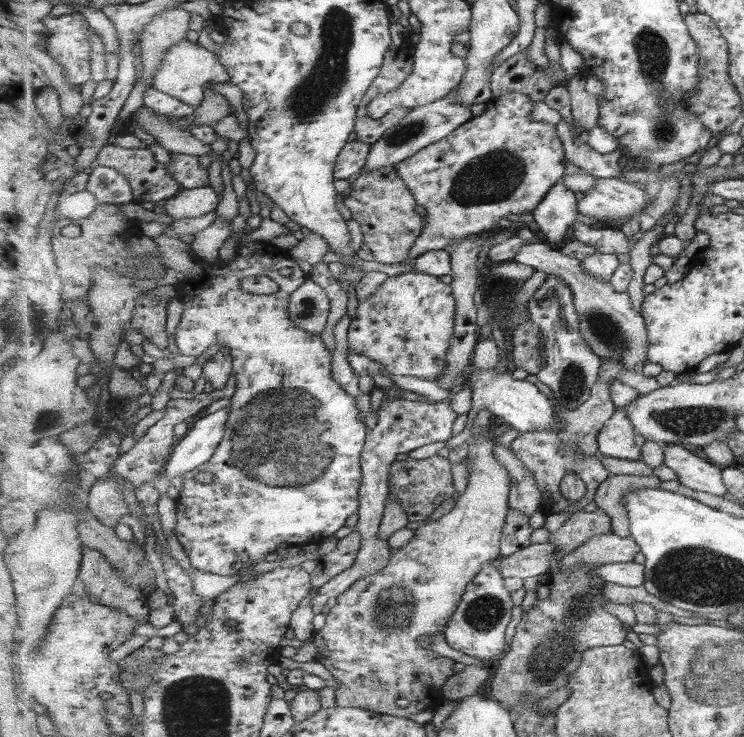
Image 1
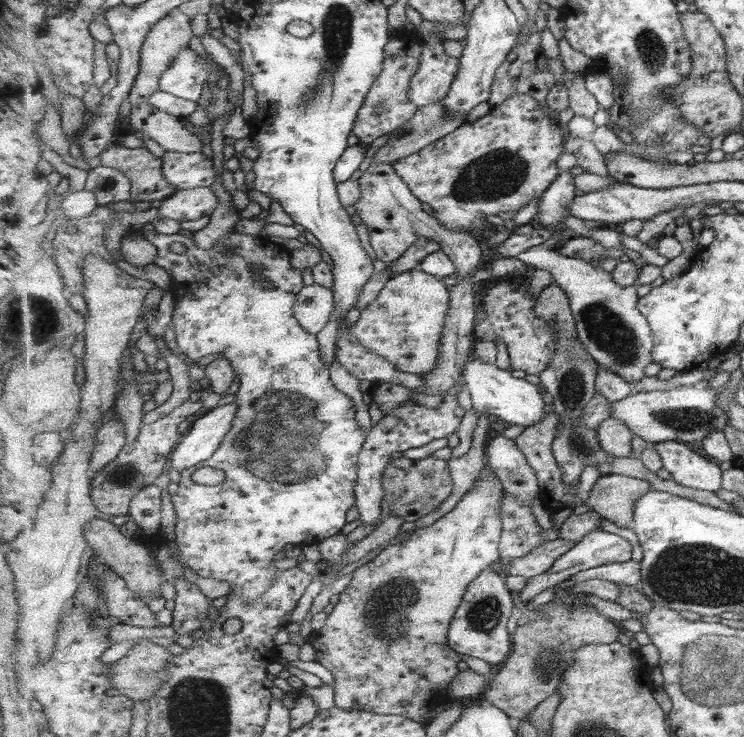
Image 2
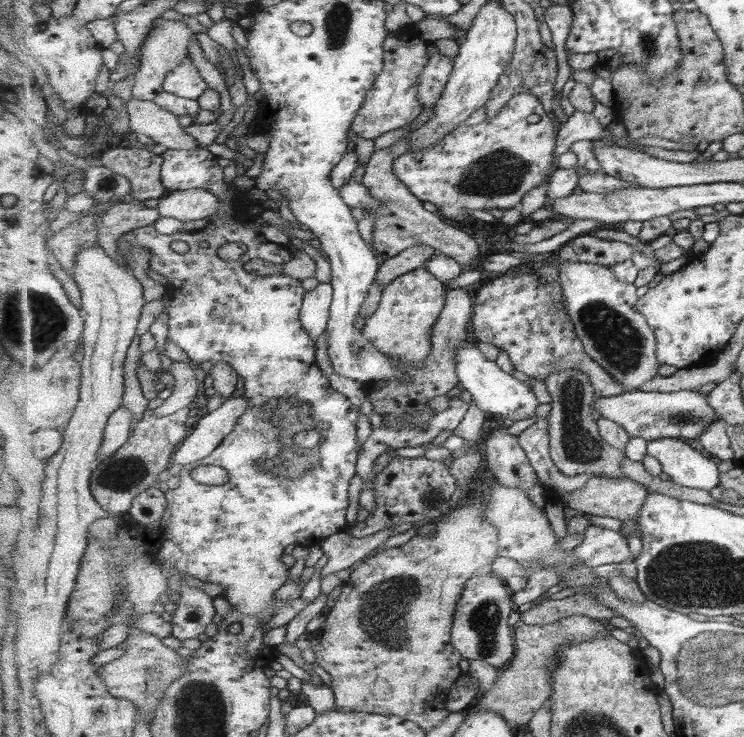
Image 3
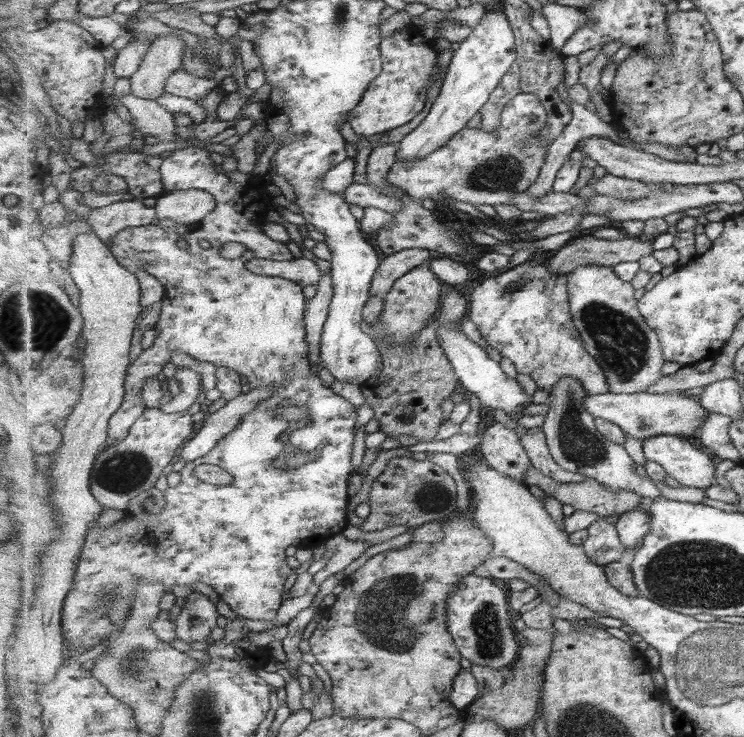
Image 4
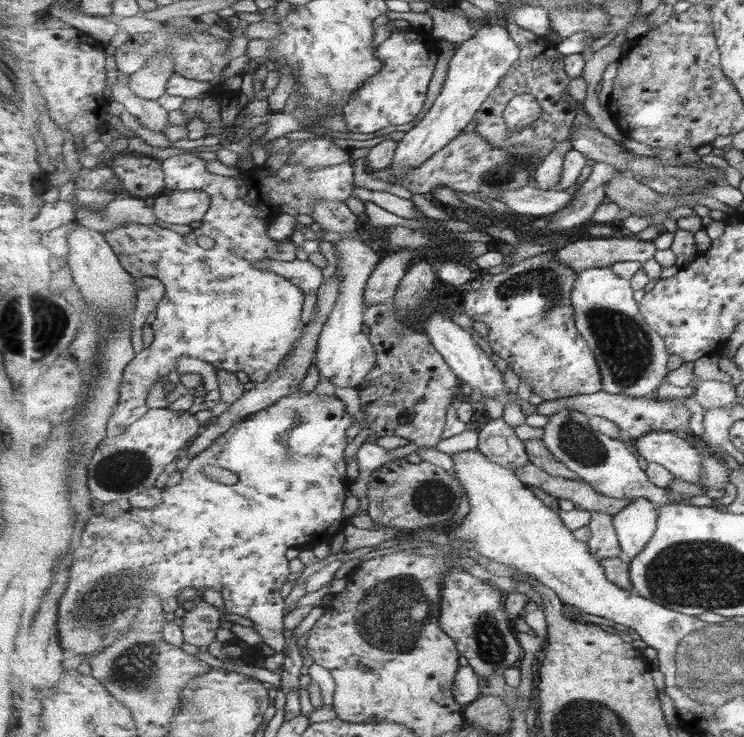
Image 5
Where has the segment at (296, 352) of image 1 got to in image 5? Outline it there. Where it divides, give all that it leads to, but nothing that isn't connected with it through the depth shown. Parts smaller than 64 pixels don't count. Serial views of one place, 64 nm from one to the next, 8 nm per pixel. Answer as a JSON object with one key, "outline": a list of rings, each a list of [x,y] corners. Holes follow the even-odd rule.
{"outline":[[[177,151],[172,157],[162,161],[162,167],[164,173],[166,174],[166,185],[168,186],[170,192],[201,190],[210,196],[211,206],[209,212],[207,212],[207,215],[203,218],[201,223],[193,226],[192,230],[187,232],[184,236],[183,232],[175,232],[175,228],[163,228],[163,226],[155,224],[139,224],[138,222],[122,224],[121,226],[115,227],[104,234],[105,238],[109,241],[109,244],[111,244],[111,246],[115,249],[117,256],[119,256],[120,261],[127,269],[127,272],[130,272],[137,278],[141,276],[154,276],[155,278],[162,280],[163,284],[166,286],[166,295],[164,296],[164,300],[158,305],[156,310],[156,318],[150,324],[154,328],[155,340],[153,341],[153,344],[150,344],[144,351],[138,352],[135,355],[135,358],[126,366],[126,369],[124,370],[124,377],[120,388],[119,404],[117,404],[114,415],[111,416],[111,419],[109,420],[107,427],[108,436],[119,436],[119,434],[127,432],[127,428],[129,428],[131,424],[134,424],[137,420],[141,420],[141,418],[143,418],[143,416],[151,410],[151,408],[149,408],[149,404],[147,404],[147,394],[151,392],[151,388],[153,388],[157,382],[163,382],[166,376],[169,376],[173,370],[177,370],[178,358],[181,358],[182,356],[191,356],[193,358],[198,358],[199,360],[204,360],[205,362],[209,362],[209,364],[214,364],[218,369],[233,372],[240,370],[241,372],[245,372],[249,376],[249,380],[255,384],[265,382],[269,378],[269,375],[279,368],[279,365],[283,362],[283,359],[296,347],[296,342],[302,335],[302,332],[307,325],[301,322],[303,302],[305,302],[305,292],[303,292],[299,286],[293,284],[290,280],[287,280],[284,276],[281,276],[273,271],[266,271],[265,269],[259,270],[255,264],[257,264],[257,262],[261,262],[261,260],[267,260],[268,258],[271,260],[281,261],[297,260],[297,250],[299,250],[299,247],[297,248],[297,244],[293,242],[291,237],[288,239],[283,237],[279,242],[270,237],[270,231],[275,227],[277,218],[284,213],[288,213],[289,215],[302,214],[311,208],[312,202],[316,202],[316,200],[330,200],[333,202],[334,200],[344,201],[347,200],[347,198],[351,198],[354,188],[356,187],[355,184],[353,184],[353,166],[351,164],[352,162],[349,162],[347,164],[326,166],[310,171],[304,167],[304,164],[289,163],[288,165],[284,164],[274,173],[271,173],[271,170],[268,170],[265,167],[261,169],[255,167],[248,171],[240,171],[240,175],[237,176],[221,176],[209,172],[209,170],[207,170],[206,160],[188,153],[188,151]],[[203,235],[212,238],[215,245],[211,248],[203,248],[203,244],[199,244],[199,236]],[[296,388],[291,395],[291,406],[273,406],[273,408],[261,410],[253,416],[247,416],[247,420],[237,423],[231,427],[229,433],[221,437],[218,443],[213,444],[209,450],[205,450],[199,456],[192,459],[188,467],[183,470],[182,481],[175,486],[164,488],[162,494],[163,504],[156,506],[154,509],[135,508],[131,506],[123,514],[108,517],[107,515],[90,516],[85,528],[78,537],[78,545],[73,552],[70,566],[70,577],[67,588],[59,601],[58,610],[58,629],[62,647],[68,655],[89,654],[91,657],[106,650],[116,640],[125,636],[134,624],[134,620],[138,618],[137,611],[141,607],[141,599],[148,596],[148,593],[154,593],[161,600],[167,600],[174,596],[180,596],[183,588],[196,588],[196,590],[205,590],[205,588],[213,588],[222,593],[225,608],[231,612],[238,614],[244,618],[248,618],[254,623],[254,630],[262,637],[269,646],[272,646],[276,653],[281,652],[286,646],[287,638],[283,636],[285,613],[285,598],[281,596],[281,588],[285,586],[287,576],[291,574],[289,570],[289,560],[285,556],[285,552],[289,548],[307,548],[312,549],[321,543],[329,544],[335,535],[347,527],[347,517],[343,514],[343,506],[345,506],[345,498],[347,498],[347,488],[351,482],[347,479],[347,464],[345,463],[345,448],[349,444],[349,427],[353,422],[353,416],[347,413],[347,407],[340,398],[335,396],[327,397],[317,394],[315,391],[309,393],[301,392]],[[212,464],[220,466],[226,470],[235,472],[241,480],[235,486],[213,486],[213,480],[209,476],[203,474],[203,466]]]}

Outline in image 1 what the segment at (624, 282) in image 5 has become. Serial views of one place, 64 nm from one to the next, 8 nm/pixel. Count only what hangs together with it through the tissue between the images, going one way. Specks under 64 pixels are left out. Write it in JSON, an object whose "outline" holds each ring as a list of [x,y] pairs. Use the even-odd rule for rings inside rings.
{"outline":[[[533,242],[523,246],[514,260],[531,265],[537,271],[552,274],[572,288],[581,334],[589,343],[591,350],[604,361],[608,358],[620,360],[623,371],[633,370],[636,364],[649,361],[647,322],[641,316],[641,312],[634,307],[629,291],[619,292],[611,281],[598,279],[588,273],[582,265],[582,260],[565,254],[560,247],[551,246],[547,242]]]}

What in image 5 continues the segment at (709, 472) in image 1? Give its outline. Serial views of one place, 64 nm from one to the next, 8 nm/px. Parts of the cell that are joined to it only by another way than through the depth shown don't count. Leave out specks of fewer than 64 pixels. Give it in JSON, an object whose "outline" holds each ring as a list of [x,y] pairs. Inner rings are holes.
{"outline":[[[649,432],[634,440],[639,456],[649,463],[656,462],[667,468],[673,476],[691,484],[702,486],[705,464],[701,453],[674,432]]]}

